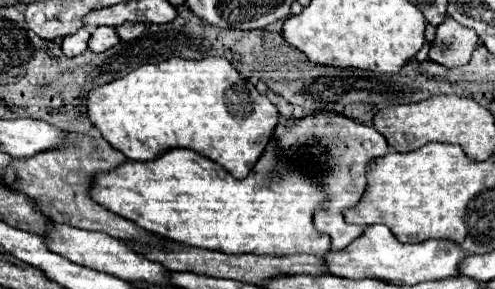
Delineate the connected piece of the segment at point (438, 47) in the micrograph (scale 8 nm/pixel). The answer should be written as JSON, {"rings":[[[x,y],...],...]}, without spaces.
{"rings":[[[446,17],[446,21],[436,29],[436,37],[434,43],[430,45],[428,59],[448,69],[460,67],[470,61],[476,43],[478,43],[476,31],[460,25],[452,17]]]}

